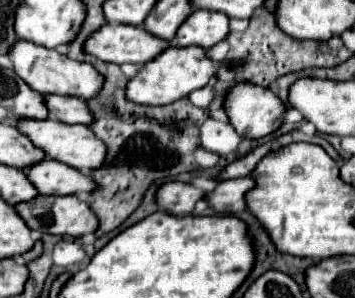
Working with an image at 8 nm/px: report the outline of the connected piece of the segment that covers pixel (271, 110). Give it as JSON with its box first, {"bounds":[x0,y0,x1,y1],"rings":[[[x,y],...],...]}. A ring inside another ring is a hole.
{"bounds":[223,82,285,138],"rings":[[[237,82],[227,90],[223,108],[241,138],[263,138],[281,126],[285,106],[269,88]]]}

